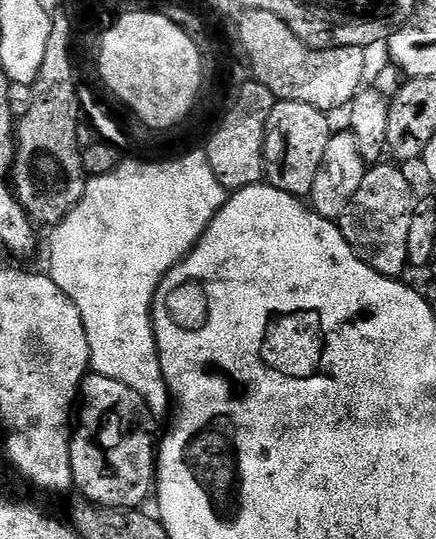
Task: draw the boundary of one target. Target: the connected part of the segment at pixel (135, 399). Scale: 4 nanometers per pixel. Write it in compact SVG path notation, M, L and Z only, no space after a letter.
M95 373L84 376L79 394L84 408L79 408L70 445L75 490L98 507L139 508L147 499L149 502L156 477L154 439L152 443L152 435L144 424L146 408L142 397L130 385Z

